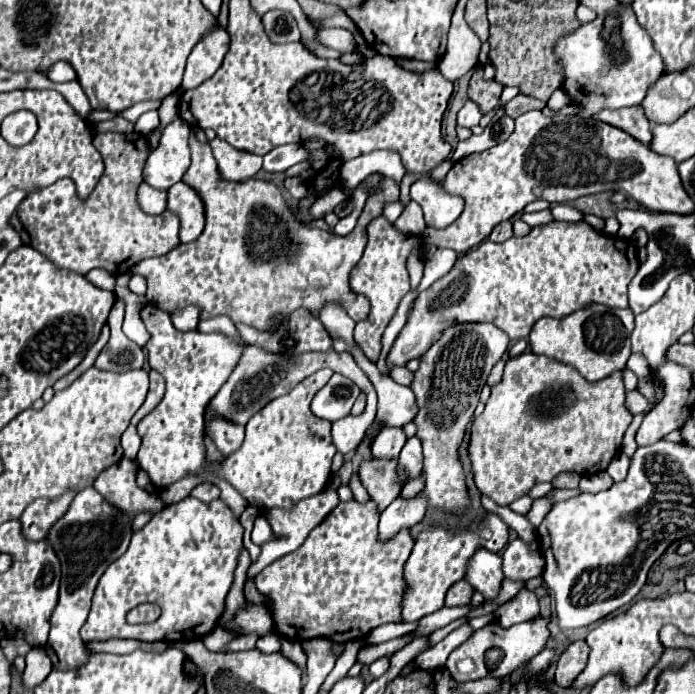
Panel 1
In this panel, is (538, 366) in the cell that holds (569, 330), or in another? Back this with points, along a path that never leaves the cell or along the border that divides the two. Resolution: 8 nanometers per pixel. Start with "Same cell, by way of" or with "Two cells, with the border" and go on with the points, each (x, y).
Two cells, with the border (531, 351), (574, 367), (584, 377), (584, 380), (590, 382), (600, 381), (606, 376), (611, 375), (611, 373), (621, 370)

